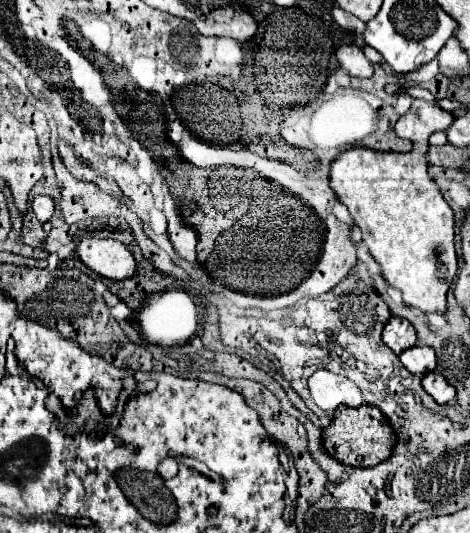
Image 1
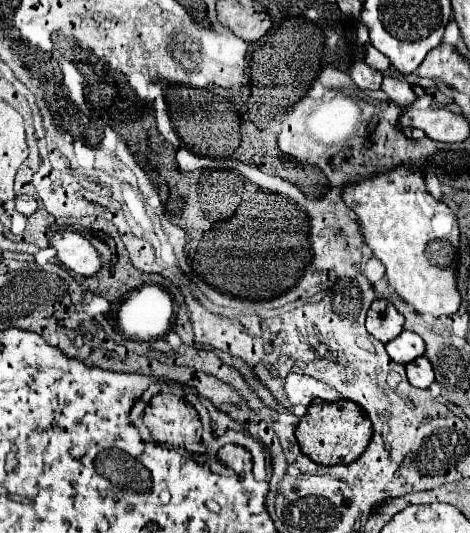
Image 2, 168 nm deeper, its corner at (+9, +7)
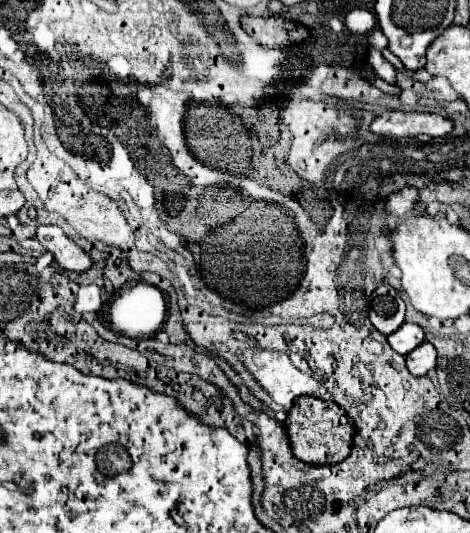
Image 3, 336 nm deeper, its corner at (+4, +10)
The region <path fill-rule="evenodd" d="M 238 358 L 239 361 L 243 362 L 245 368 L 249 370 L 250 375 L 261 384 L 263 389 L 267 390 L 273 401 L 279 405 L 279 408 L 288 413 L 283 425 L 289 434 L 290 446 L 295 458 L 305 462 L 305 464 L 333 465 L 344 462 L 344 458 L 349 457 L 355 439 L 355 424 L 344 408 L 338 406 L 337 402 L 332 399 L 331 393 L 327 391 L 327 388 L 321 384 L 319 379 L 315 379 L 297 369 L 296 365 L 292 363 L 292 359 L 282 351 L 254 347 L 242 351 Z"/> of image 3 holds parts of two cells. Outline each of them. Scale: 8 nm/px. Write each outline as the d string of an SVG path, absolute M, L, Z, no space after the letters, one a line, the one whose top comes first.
M254 347L242 351L238 358L239 361L243 362L245 368L249 370L250 375L261 384L263 389L267 390L273 401L279 405L279 408L284 409L287 413L300 396L313 396L325 401L332 399L331 393L327 391L327 388L321 384L319 379L315 379L297 369L296 365L292 363L292 359L282 351Z
M300 396L289 410L284 427L290 437L293 455L312 465L333 465L344 462L351 454L356 428L352 418L333 399L328 401L313 396Z

